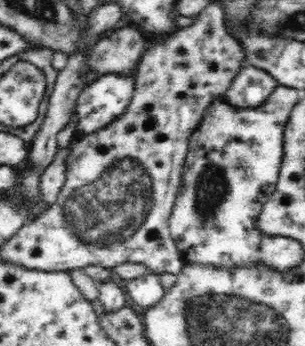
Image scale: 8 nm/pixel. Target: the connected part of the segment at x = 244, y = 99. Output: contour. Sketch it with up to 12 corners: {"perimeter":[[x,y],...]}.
{"perimeter":[[246,64],[225,98],[235,108],[261,106],[278,85]]}

